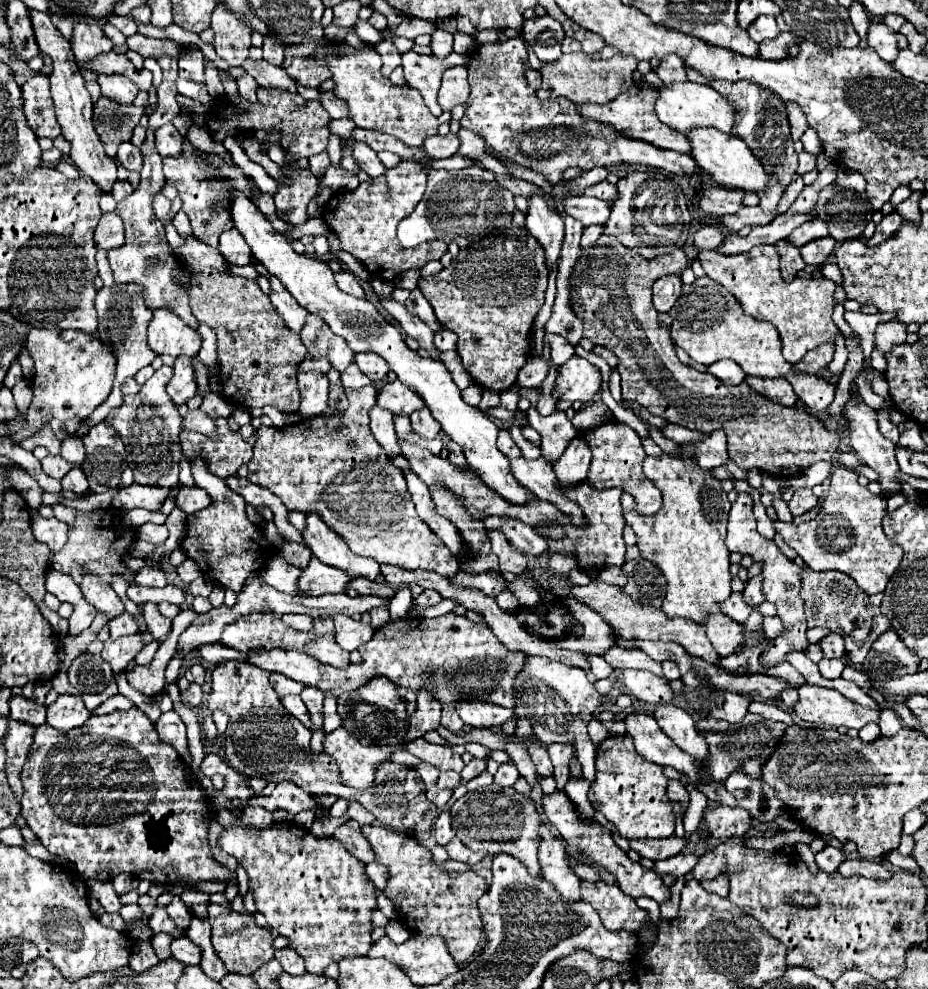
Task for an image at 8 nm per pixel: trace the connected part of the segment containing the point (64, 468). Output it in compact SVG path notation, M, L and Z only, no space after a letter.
M48 455L48 457L42 459L42 469L44 469L44 473L46 473L48 477L58 479L58 481L62 481L62 477L70 471L70 467L72 467L72 465L68 465L68 461L64 461L62 457L52 457L52 455Z

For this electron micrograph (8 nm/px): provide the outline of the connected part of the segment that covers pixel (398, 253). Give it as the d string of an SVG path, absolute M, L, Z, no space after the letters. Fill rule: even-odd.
M402 161L400 167L394 169L398 173L392 173L390 169L380 179L362 181L354 191L336 193L324 205L322 215L330 231L334 231L340 237L340 247L352 253L358 261L362 261L362 265L372 273L372 277L380 277L386 281L392 281L402 271L420 269L428 261L440 259L448 251L448 245L442 241L428 241L414 249L400 247L396 239L396 227L398 221L408 217L420 203L426 191L426 169L418 163L406 163L406 161Z

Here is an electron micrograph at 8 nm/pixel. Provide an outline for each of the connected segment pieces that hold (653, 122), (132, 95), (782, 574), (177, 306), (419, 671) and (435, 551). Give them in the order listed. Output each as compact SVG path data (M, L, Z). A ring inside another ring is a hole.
M634 83L626 93L618 95L612 103L606 105L582 105L580 113L586 119L596 119L600 123L608 123L612 125L616 131L620 131L626 137L632 139L640 139L640 141L648 141L660 149L670 149L670 151L678 151L678 153L692 153L692 145L688 143L688 137L680 135L678 131L672 131L670 127L666 127L664 123L660 123L656 119L654 113L654 105L656 105L656 95L658 89L656 87L648 87L648 83Z
M100 75L98 77L102 95L112 99L114 103L132 103L138 95L138 87L122 75Z
M740 493L738 499L732 503L730 515L728 515L728 537L726 537L726 547L730 551L736 553L750 553L754 557L754 561L762 561L762 577L764 577L764 585L762 585L762 593L766 597L766 601L774 603L778 609L778 617L782 619L784 631L770 639L768 649L764 649L764 653L760 655L760 663L764 665L764 669L772 669L780 663L786 661L786 655L790 651L806 651L806 647L810 647L810 641L806 639L806 617L804 617L804 601L798 595L798 583L800 583L800 567L788 559L786 555L780 553L780 549L774 545L774 541L764 539L758 531L756 531L756 519L752 513L754 501L750 493Z
M146 139L146 143L142 143L140 151L143 156L140 187L130 197L126 197L124 201L120 201L116 205L116 213L124 221L126 241L124 241L124 247L116 247L116 249L108 251L110 269L114 273L116 283L124 283L124 285L136 283L142 287L144 303L150 311L156 311L156 309L174 311L188 327L198 329L198 319L192 315L190 303L188 303L188 287L190 285L180 285L172 277L172 271L180 267L180 261L174 261L172 249L168 247L168 243L164 243L164 225L156 219L156 215L152 211L152 195L158 193L166 181L162 157L154 147L154 139Z
M446 613L434 619L402 619L390 621L384 627L376 629L374 637L360 647L362 663L348 665L344 669L336 669L332 665L324 665L302 651L248 651L246 657L252 665L258 665L266 671L282 673L294 681L304 685L314 685L322 691L332 691L336 697L354 691L364 685L368 679L384 675L400 687L410 687L418 691L418 687L426 687L430 683L434 697L442 703L454 703L460 699L478 699L490 701L502 707L514 707L512 681L514 675L522 669L524 653L508 651L496 635L492 635L486 623L472 623L464 615Z
M366 385L362 389L346 389L346 397L350 401L348 409L342 413L342 415L320 415L320 417L312 417L312 419L302 419L300 423L292 423L292 425L286 425L286 429L278 429L278 427L258 427L256 429L256 443L254 443L254 457L250 459L248 463L248 481L252 483L258 483L262 487L268 487L272 493L276 493L284 505L290 509L290 511L300 511L300 513L316 513L330 529L334 529L340 537L346 539L346 543L350 545L350 549L356 553L356 555L366 555L366 557L372 557L376 559L378 563L392 563L392 565L398 565L398 567L404 567L404 569L428 569L428 571L436 571L440 575L452 575L460 569L458 561L454 559L454 555L444 547L444 543L430 531L430 527L416 515L416 509L414 509L414 503L408 495L408 489L406 489L406 479L402 475L402 471L398 467L392 465L392 461L386 457L384 449L376 443L376 439L372 437L370 433L370 423L368 423L368 411L372 409L372 405L376 405L376 387L374 385Z

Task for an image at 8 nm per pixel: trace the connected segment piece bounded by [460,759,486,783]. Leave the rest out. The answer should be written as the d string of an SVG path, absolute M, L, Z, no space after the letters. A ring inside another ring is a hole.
M472 759L472 761L462 769L462 773L460 773L460 775L462 775L462 781L468 783L468 779L480 775L484 769L486 769L486 761L484 761L484 759Z

